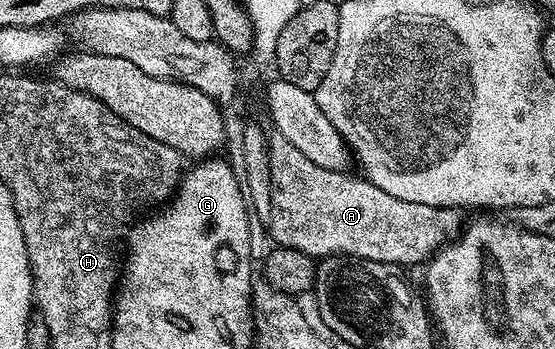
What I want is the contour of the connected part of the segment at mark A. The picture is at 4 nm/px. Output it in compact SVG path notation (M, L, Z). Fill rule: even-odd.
M278 133L270 136L267 152L271 174L269 234L280 247L297 249L312 257L350 257L388 265L396 265L395 263L423 265L440 247L452 242L464 226L465 219L459 216L462 214L454 207L434 207L401 201L401 197L393 197L393 193L377 189L377 185L373 185L358 174L355 176L341 171L321 169L321 165L313 165L313 161L309 161L309 157L301 153L301 149L289 145L289 141L285 141L285 137L281 137Z

